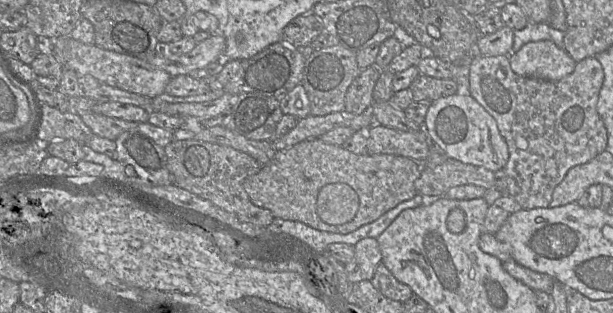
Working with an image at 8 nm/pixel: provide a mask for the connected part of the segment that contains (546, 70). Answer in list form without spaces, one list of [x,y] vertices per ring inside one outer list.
[[[548,40],[529,42],[509,55],[510,67],[522,77],[557,81],[571,74],[576,62],[564,48]]]

